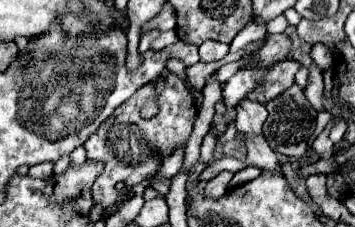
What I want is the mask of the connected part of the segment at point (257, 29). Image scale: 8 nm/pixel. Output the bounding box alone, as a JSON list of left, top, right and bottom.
[229,22,267,54]

